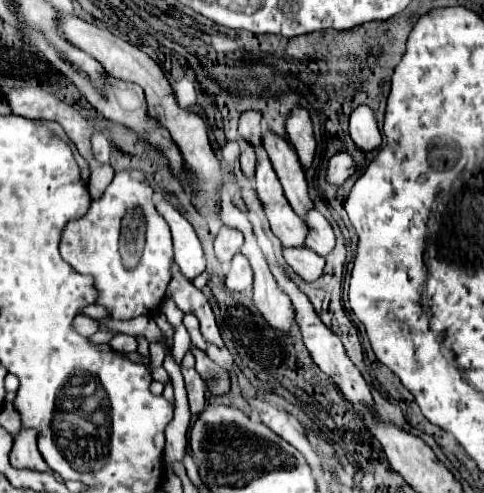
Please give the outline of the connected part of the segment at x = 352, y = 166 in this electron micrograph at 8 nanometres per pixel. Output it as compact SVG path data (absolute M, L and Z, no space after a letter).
M339 151L329 159L327 165L327 183L331 185L341 185L347 177L351 177L357 171L357 161L351 153L347 151Z

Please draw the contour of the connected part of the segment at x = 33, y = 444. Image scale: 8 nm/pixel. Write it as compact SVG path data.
M21 429L19 435L13 439L11 465L15 469L49 471L45 459L41 457L41 453L37 449L37 431L35 429Z

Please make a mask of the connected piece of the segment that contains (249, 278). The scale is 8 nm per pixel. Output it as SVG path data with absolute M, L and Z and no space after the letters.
M237 253L231 261L231 269L225 275L225 287L229 291L247 291L253 285L253 271L249 267L249 261Z

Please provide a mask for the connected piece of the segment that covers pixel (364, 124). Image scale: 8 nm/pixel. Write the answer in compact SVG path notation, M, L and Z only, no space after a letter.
M361 105L353 111L351 121L349 121L349 135L361 151L373 151L381 145L379 127L377 127L375 115L369 107Z

